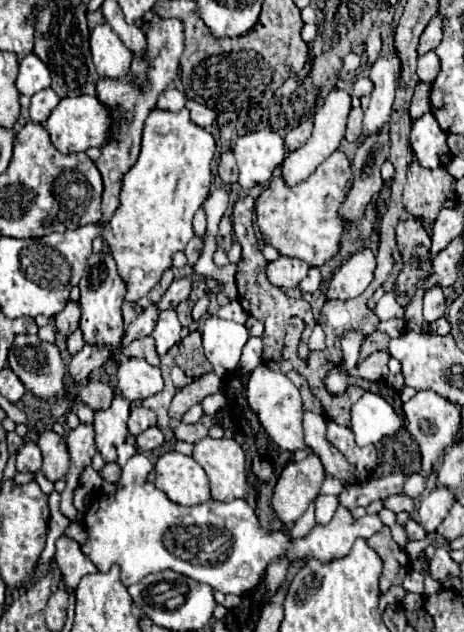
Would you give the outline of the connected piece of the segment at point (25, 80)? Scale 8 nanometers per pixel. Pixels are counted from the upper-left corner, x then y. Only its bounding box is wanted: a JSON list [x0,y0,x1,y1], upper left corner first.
[17,54,51,96]

